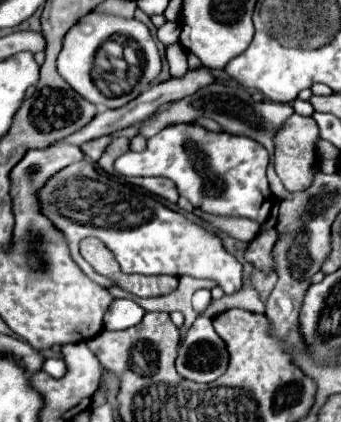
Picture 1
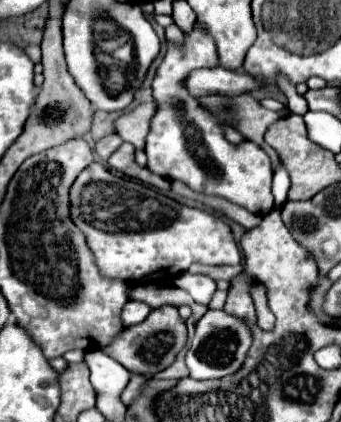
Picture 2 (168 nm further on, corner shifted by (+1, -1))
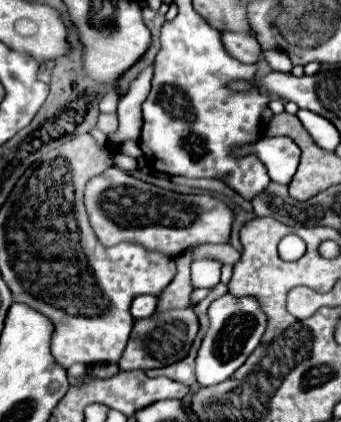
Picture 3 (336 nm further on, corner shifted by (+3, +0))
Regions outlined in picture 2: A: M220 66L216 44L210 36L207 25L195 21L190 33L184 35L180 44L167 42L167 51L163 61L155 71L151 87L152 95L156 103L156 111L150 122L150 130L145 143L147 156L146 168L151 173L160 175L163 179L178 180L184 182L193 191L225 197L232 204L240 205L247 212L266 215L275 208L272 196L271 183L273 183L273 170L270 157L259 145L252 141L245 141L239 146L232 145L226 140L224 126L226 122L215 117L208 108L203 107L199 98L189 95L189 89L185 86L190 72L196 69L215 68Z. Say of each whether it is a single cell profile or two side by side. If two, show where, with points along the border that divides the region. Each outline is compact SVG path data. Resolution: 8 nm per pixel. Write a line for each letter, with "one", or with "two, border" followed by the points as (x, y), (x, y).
A: one

